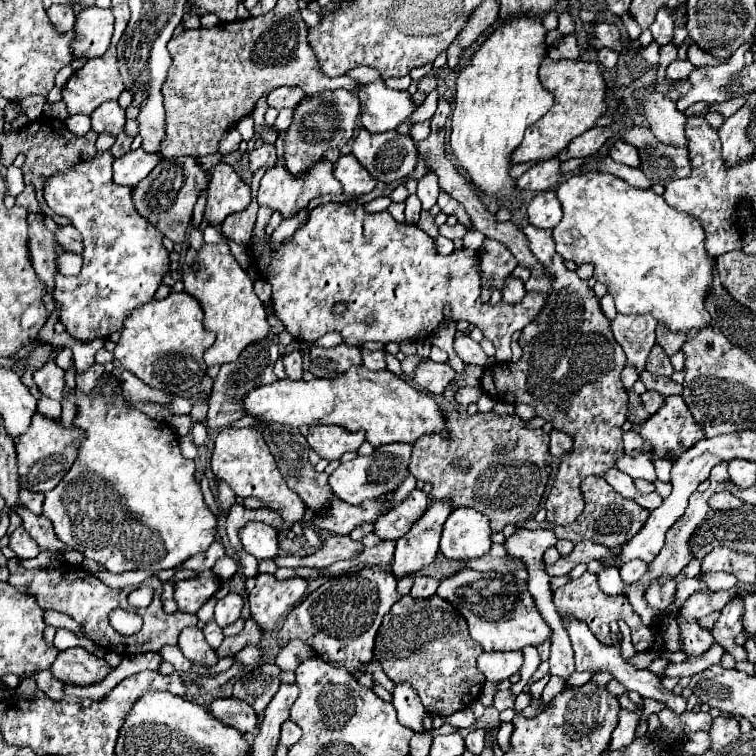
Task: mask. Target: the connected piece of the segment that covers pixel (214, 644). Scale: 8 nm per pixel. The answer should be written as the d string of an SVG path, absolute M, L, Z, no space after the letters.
M216 621L206 623L206 627L202 629L202 633L206 635L206 641L210 643L210 647L212 647L212 649L218 649L218 647L220 647L220 643L222 643L224 635L222 635L222 629L216 625Z

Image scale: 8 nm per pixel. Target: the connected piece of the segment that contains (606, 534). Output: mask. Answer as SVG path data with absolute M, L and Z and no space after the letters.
M594 475L592 477L586 477L582 481L582 495L584 495L586 507L584 507L582 515L574 523L570 523L566 527L558 527L558 525L550 525L550 521L538 523L534 519L528 519L524 523L524 527L526 529L548 527L548 529L552 529L556 533L558 539L570 539L572 543L578 543L578 541L594 541L594 543L600 543L604 547L614 549L614 547L620 547L620 545L628 543L642 529L642 525L646 523L646 519L650 515L650 511L644 509L644 507L640 507L636 501L618 495L602 477L594 477Z

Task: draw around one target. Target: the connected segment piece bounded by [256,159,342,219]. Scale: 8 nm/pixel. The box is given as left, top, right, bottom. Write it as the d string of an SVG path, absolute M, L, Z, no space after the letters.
M318 161L318 165L312 165L300 175L290 175L290 171L284 165L276 165L274 169L268 169L266 175L260 181L258 191L258 203L268 205L274 211L280 211L284 219L296 215L302 207L306 207L312 199L326 195L326 193L342 193L342 185L338 185L338 179L334 177L334 165L330 161Z

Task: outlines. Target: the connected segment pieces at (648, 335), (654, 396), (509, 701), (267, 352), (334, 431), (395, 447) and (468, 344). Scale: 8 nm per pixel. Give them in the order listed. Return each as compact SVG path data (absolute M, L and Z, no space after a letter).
M616 315L612 321L614 339L620 343L628 357L628 365L634 365L639 375L645 370L650 349L656 343L656 321L652 315Z
M646 391L646 393L640 395L640 399L642 399L644 409L646 409L650 415L654 415L654 413L660 409L660 405L664 403L664 397L662 397L660 393L656 393L656 391Z
M510 690L498 691L495 694L493 706L498 709L499 712L502 712L506 709L514 708L515 696L511 694Z
M268 337L268 339L262 339L262 341L256 341L252 343L248 349L244 349L244 353L234 361L234 363L226 363L222 365L220 373L216 375L214 379L214 387L212 387L212 395L210 395L210 401L208 401L208 417L204 421L204 425L210 429L210 431L218 431L218 429L224 429L224 427L230 427L232 421L240 419L244 413L242 411L236 411L236 405L242 405L242 397L254 389L254 387L260 387L260 385L270 385L274 383L278 377L274 375L274 363L276 359L280 357L280 349L278 345Z
M320 425L310 427L308 443L322 459L334 461L340 459L346 451L358 451L358 447L364 443L364 433L352 433L340 425Z
M392 443L392 445L382 445L374 449L372 455L368 457L356 457L348 463L342 463L332 475L330 475L330 487L334 495L350 505L360 505L366 499L376 499L386 493L394 493L398 485L410 475L408 465L412 457L412 445L408 443Z
M458 335L454 341L454 351L456 355L464 361L464 363L472 363L472 365L480 365L486 367L488 365L488 357L482 351L480 343L472 341L468 335Z

